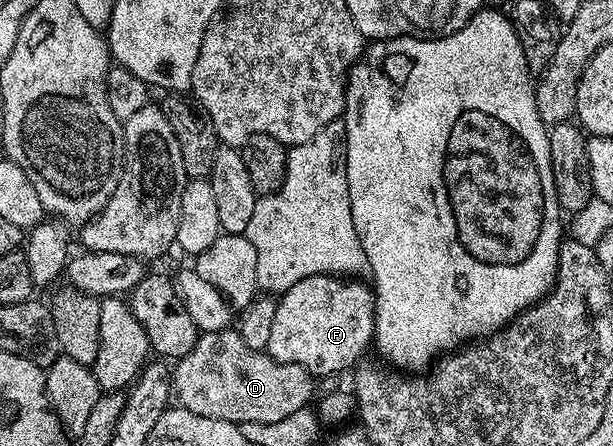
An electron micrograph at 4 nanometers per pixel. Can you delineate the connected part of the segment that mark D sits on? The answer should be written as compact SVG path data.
M237 329L203 331L193 346L192 351L179 359L172 372L172 388L179 405L198 416L208 419L228 420L238 425L244 422L279 422L287 416L309 405L314 394L315 375L298 364L284 364L276 361L263 350L249 348L242 340Z

